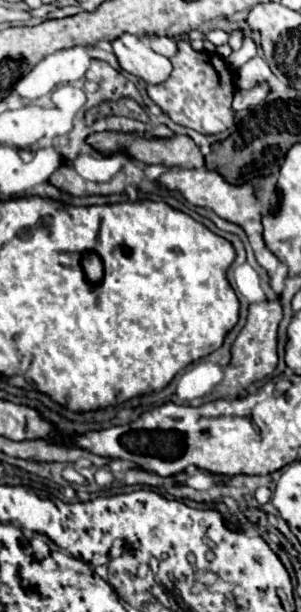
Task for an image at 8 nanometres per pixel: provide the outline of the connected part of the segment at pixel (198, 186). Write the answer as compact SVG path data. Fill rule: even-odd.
M202 167L202 169L172 169L164 175L160 175L156 179L156 183L158 183L158 187L162 187L166 191L178 191L190 205L212 209L218 217L240 225L248 235L248 241L250 241L254 255L256 255L256 261L270 273L270 265L272 265L270 261L274 259L274 255L264 245L260 219L262 219L262 215L272 211L276 201L278 201L274 177L256 177L252 181L248 181L246 185L236 187L236 185L226 183L216 171L208 171L206 167Z

